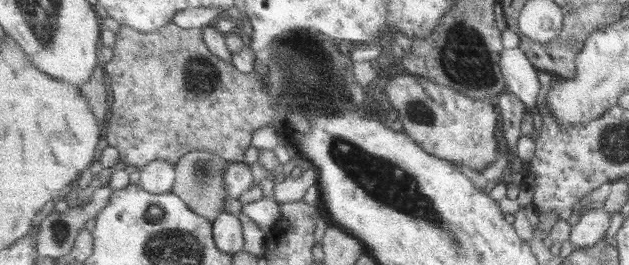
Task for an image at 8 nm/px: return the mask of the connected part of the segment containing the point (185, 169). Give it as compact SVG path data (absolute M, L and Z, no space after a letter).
M191 151L176 164L177 178L174 192L184 198L197 214L215 222L227 208L227 198L230 194L225 177L229 165L230 161L214 152Z

